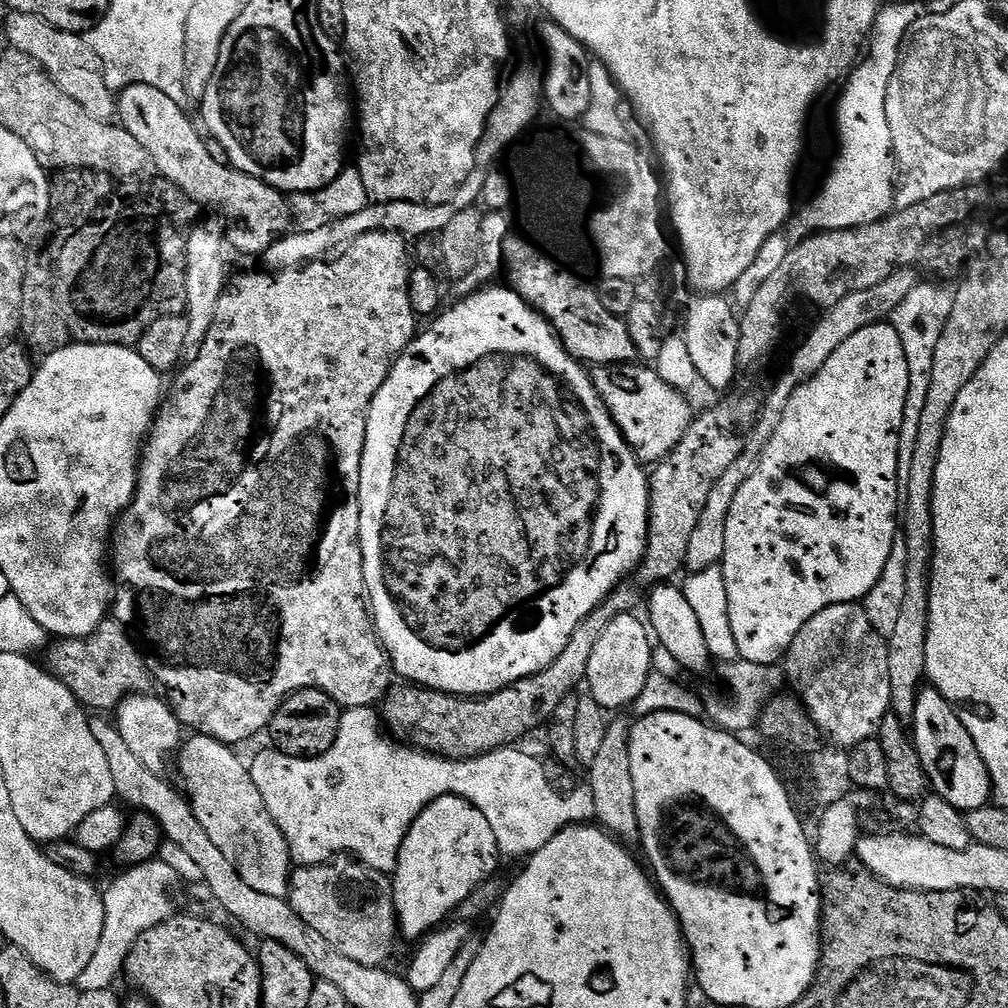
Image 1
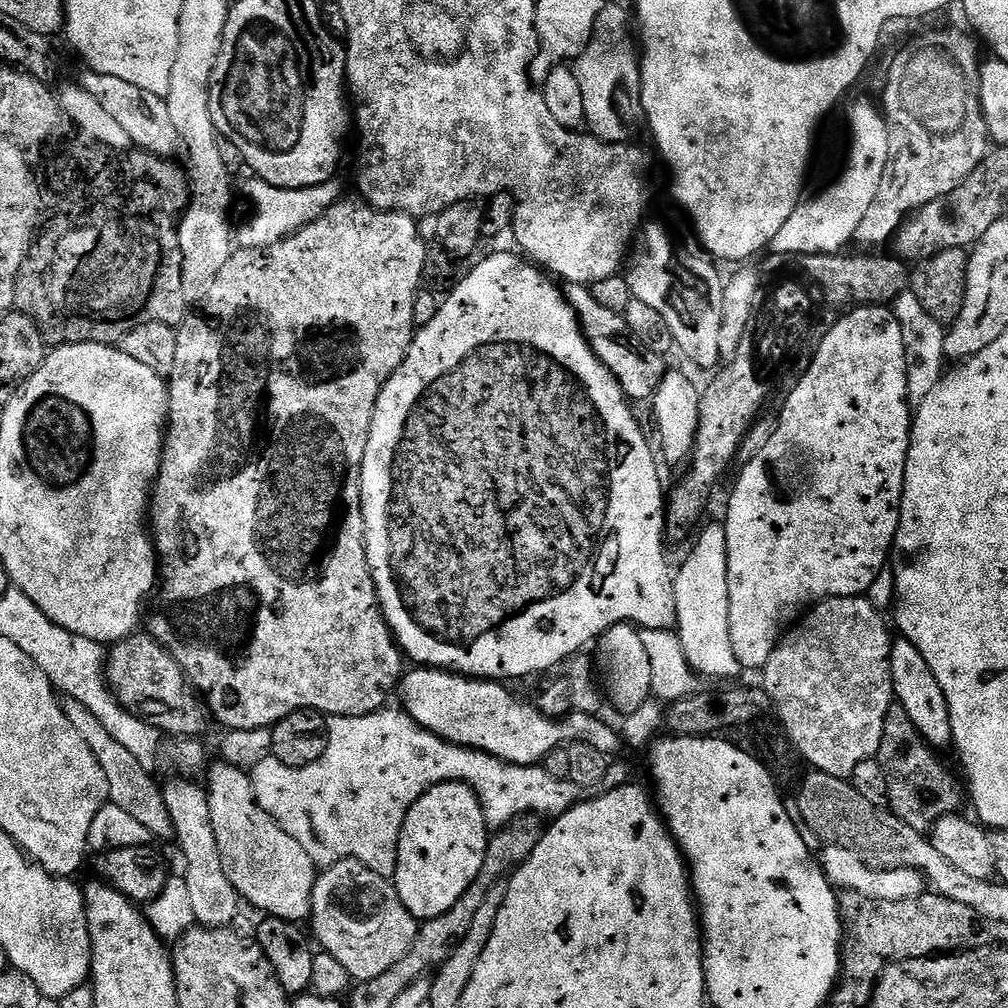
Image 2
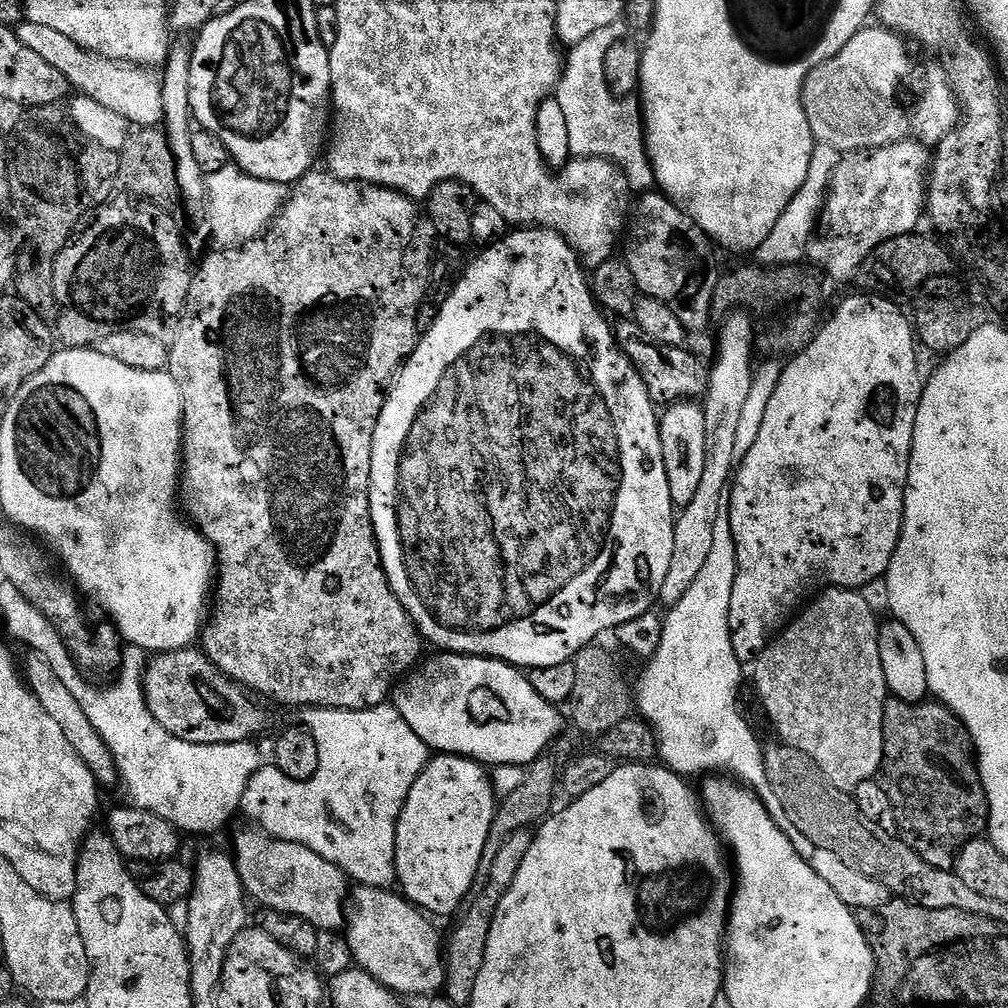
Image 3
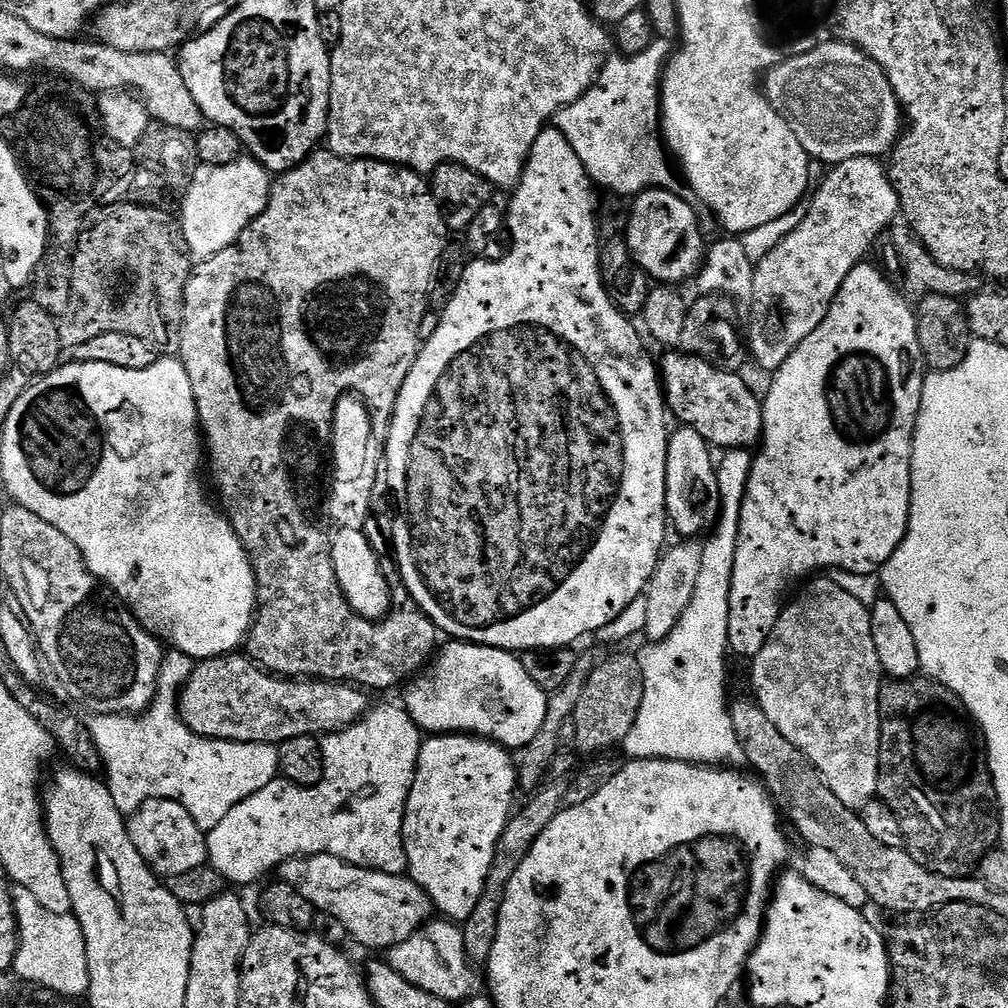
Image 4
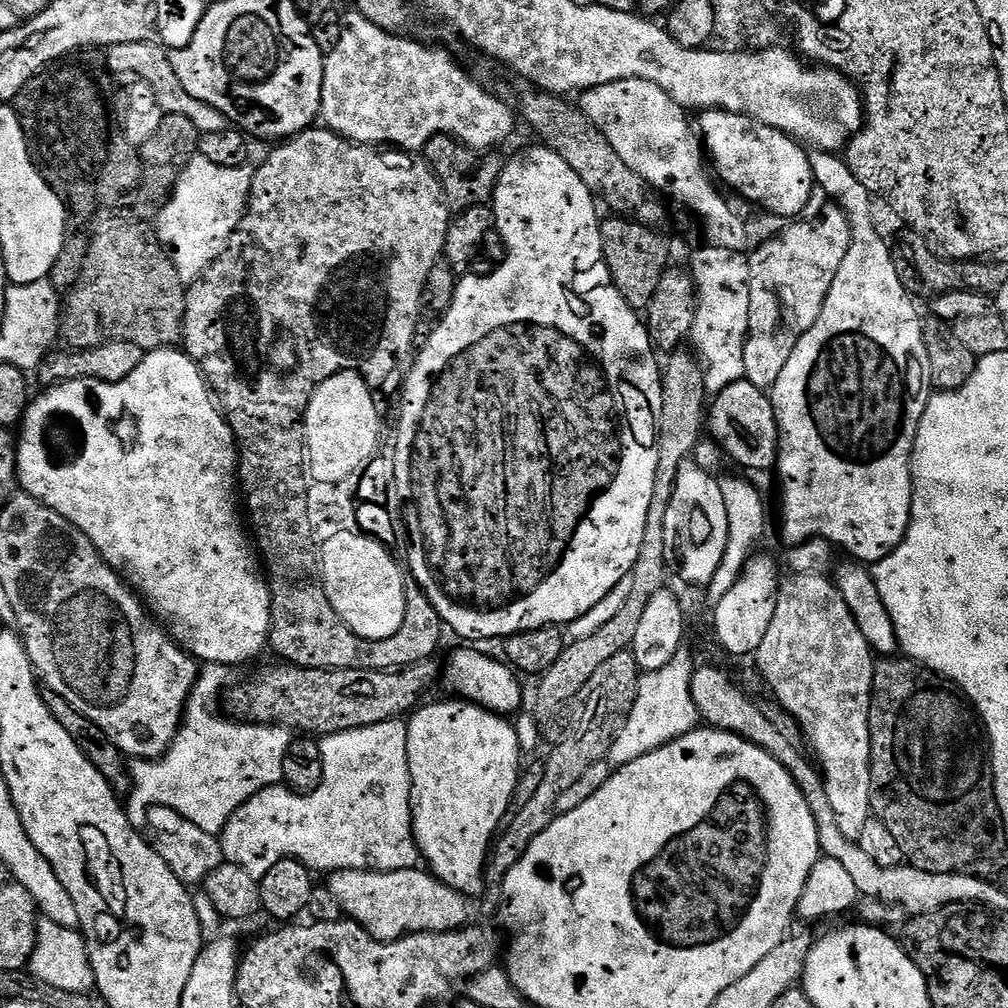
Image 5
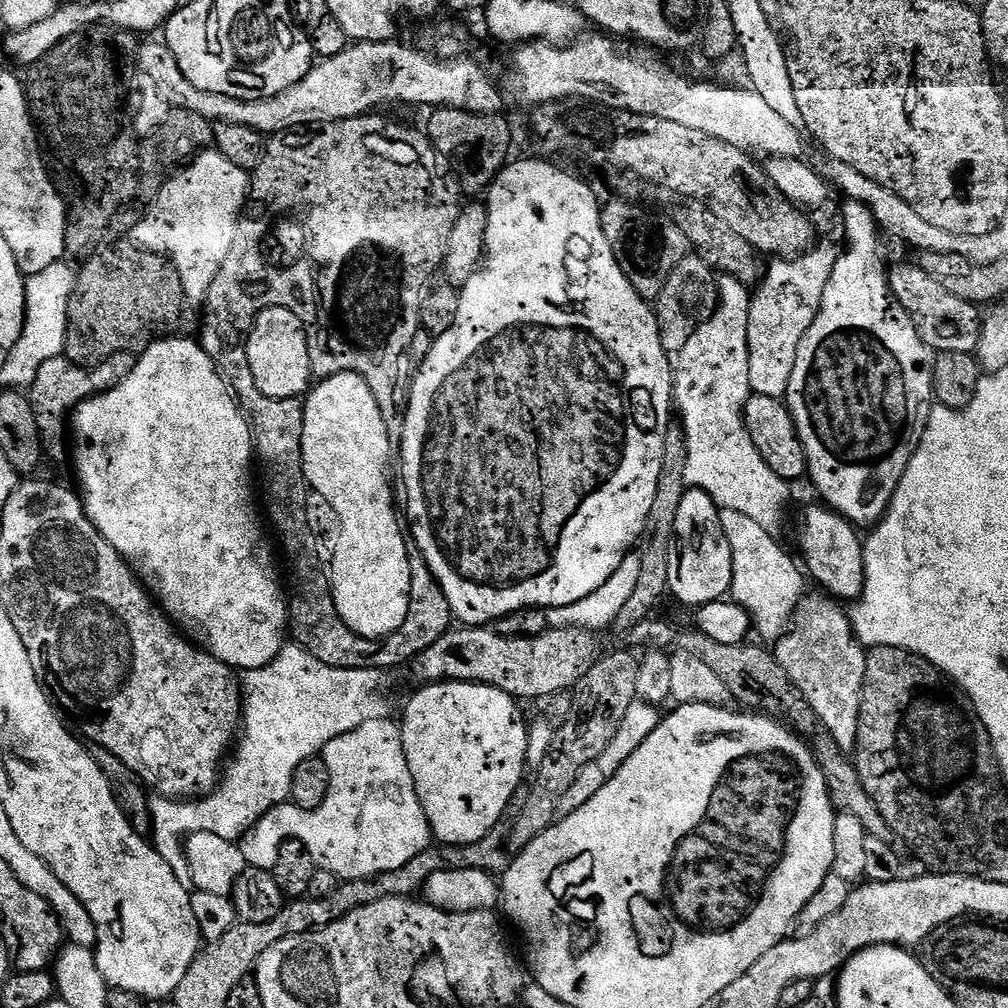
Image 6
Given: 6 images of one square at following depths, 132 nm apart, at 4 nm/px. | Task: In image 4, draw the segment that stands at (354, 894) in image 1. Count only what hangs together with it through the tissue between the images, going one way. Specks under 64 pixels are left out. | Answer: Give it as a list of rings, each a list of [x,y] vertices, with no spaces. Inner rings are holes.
[[[447,918],[429,919],[423,928],[418,929],[404,942],[387,949],[386,961],[406,982],[443,1000],[463,1002],[473,995],[472,983],[476,976],[472,973],[473,965],[464,945],[463,927]]]

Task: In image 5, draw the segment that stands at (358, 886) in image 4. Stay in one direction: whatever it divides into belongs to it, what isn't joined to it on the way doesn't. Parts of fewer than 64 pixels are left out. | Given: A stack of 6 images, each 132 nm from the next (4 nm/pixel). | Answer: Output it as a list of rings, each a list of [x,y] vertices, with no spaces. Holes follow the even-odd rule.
[[[419,867],[407,868],[406,870],[398,870],[397,872],[363,872],[362,870],[338,870],[337,872],[331,873],[327,877],[326,886],[330,890],[330,894],[334,894],[334,898],[338,898],[338,902],[342,906],[344,916],[347,919],[356,921],[357,924],[361,924],[369,934],[376,940],[400,940],[403,936],[407,936],[413,932],[455,932],[456,930],[465,927],[468,923],[468,904],[469,901],[463,893],[454,890],[453,887],[446,886],[445,883],[441,882],[439,878],[433,876],[431,871],[423,870],[420,872]]]

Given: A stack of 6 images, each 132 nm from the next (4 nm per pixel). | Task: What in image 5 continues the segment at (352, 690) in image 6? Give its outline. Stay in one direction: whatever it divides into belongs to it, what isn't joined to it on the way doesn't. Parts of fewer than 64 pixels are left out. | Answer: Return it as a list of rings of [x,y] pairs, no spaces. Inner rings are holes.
[[[204,664],[199,669],[192,693],[188,695],[184,719],[180,721],[180,729],[176,731],[176,737],[168,751],[158,760],[131,761],[132,792],[126,798],[126,811],[133,828],[147,829],[151,808],[169,808],[182,814],[182,818],[194,822],[194,826],[206,830],[206,834],[219,837],[233,814],[250,798],[254,798],[254,794],[264,788],[277,787],[283,781],[282,762],[286,758],[286,750],[292,745],[293,733],[279,724],[237,722],[221,715],[218,701],[229,687],[228,672],[230,668],[227,664]]]

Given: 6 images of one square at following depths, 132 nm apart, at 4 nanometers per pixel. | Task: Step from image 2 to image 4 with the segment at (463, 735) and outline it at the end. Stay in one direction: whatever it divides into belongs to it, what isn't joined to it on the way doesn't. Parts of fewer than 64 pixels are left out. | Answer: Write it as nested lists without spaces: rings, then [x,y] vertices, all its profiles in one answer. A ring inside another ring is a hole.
[[[452,640],[443,648],[444,645],[435,653],[434,662],[429,663],[426,670],[411,677],[403,689],[402,706],[412,721],[428,734],[483,736],[485,740],[492,740],[503,748],[523,750],[530,738],[538,734],[542,722],[546,722],[549,693],[540,689],[530,678],[521,657],[503,652],[501,648],[469,644],[462,640]]]

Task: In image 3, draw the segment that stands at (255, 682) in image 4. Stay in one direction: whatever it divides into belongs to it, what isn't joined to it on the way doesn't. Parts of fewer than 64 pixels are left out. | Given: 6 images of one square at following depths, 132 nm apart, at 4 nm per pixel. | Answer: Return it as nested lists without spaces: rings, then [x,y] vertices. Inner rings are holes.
[[[199,647],[183,648],[177,652],[161,652],[147,661],[144,673],[144,693],[150,712],[174,738],[195,744],[242,744],[255,741],[268,728],[265,705],[237,680],[232,680]]]

